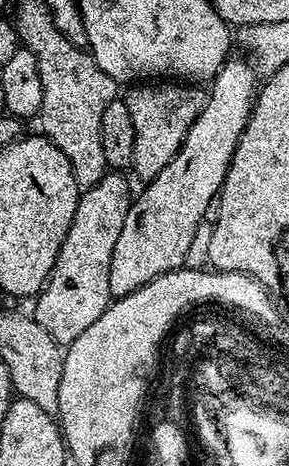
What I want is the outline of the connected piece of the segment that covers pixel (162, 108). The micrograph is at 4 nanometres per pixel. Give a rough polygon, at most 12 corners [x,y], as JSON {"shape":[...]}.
{"shape":[[171,80],[125,101],[131,166],[150,180],[177,156],[205,94]]}

